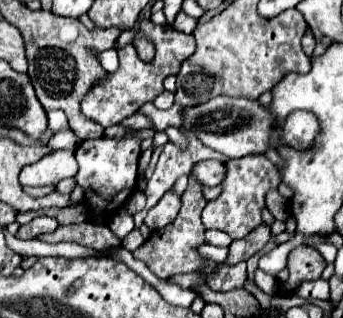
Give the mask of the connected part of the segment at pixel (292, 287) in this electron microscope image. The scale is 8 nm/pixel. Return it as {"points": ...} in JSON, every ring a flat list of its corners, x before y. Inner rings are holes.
{"points":[[298,245,296,249,292,249,288,253,286,269,290,275,288,275,286,283,280,285,280,291,294,293,300,287,300,283,320,279,324,267,326,267,326,261,316,249,306,247,306,245]]}

